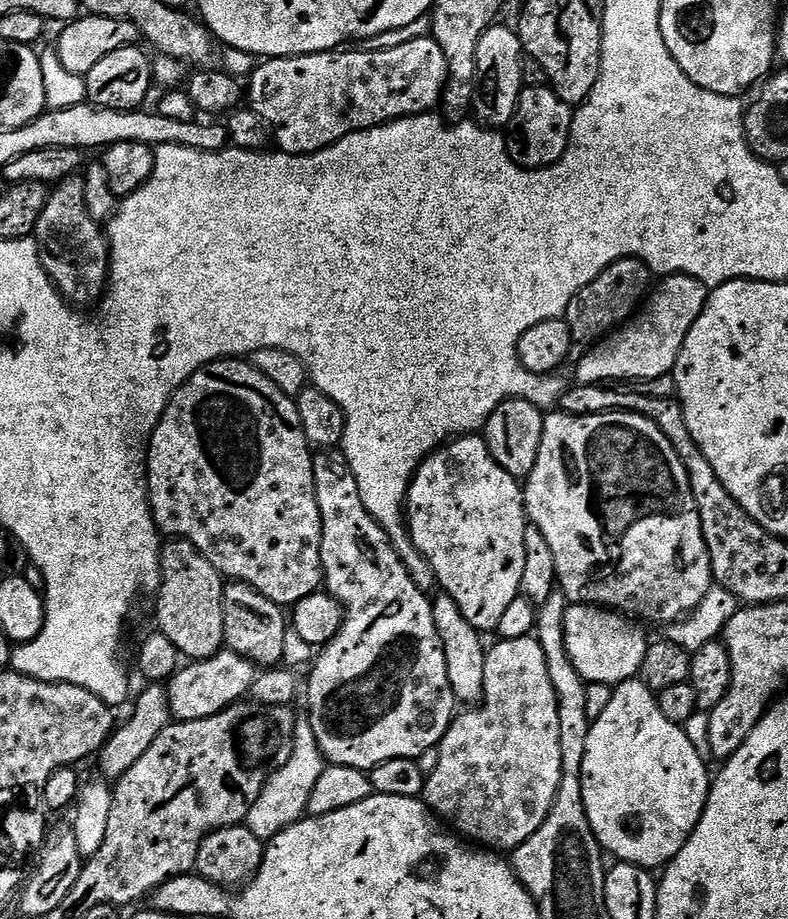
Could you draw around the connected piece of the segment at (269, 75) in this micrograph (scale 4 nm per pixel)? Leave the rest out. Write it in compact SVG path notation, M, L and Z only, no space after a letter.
M431 35L390 50L348 51L352 50L273 56L253 67L246 104L268 125L279 151L305 156L328 148L351 132L430 112L441 103L448 67L442 46Z

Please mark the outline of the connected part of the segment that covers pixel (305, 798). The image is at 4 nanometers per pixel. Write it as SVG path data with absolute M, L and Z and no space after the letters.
M301 723L296 730L296 750L290 762L286 762L286 766L282 766L277 772L269 775L266 786L260 791L260 796L254 802L254 806L248 808L246 826L260 841L267 842L290 825L305 819L310 794L314 794L314 786L322 778L325 767L326 761L314 738L314 730L308 723Z

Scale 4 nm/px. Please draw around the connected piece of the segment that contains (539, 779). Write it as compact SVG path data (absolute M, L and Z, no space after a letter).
M527 636L513 640L497 639L495 643L493 648L491 645L484 653L484 661L486 662L484 698L478 706L472 706L461 711L453 719L452 725L446 730L444 737L440 739L438 766L434 766L434 770L427 773L422 799L445 825L451 826L461 837L467 838L488 850L504 850L500 848L514 850L519 844L526 842L536 833L538 826L542 826L546 822L546 818L554 806L554 798L558 794L558 786L562 778L562 742L560 741L562 730L558 730L558 698L554 685L550 683L550 670L546 670L546 654L542 654L542 646L539 642L532 636Z

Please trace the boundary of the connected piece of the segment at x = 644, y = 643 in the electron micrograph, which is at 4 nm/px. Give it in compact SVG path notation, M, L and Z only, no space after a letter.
M569 604L566 610L566 650L574 670L588 684L617 685L640 676L650 643L635 619L594 604Z

